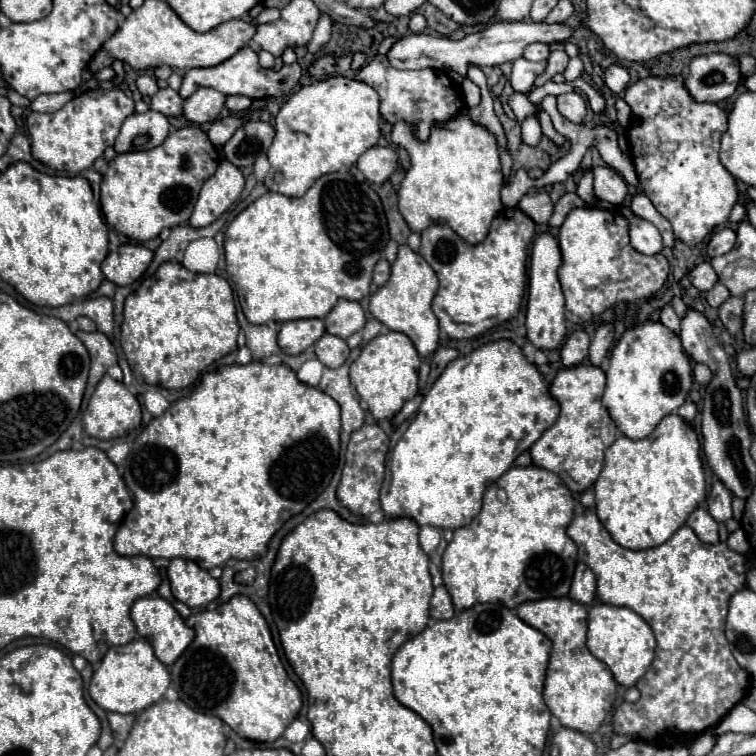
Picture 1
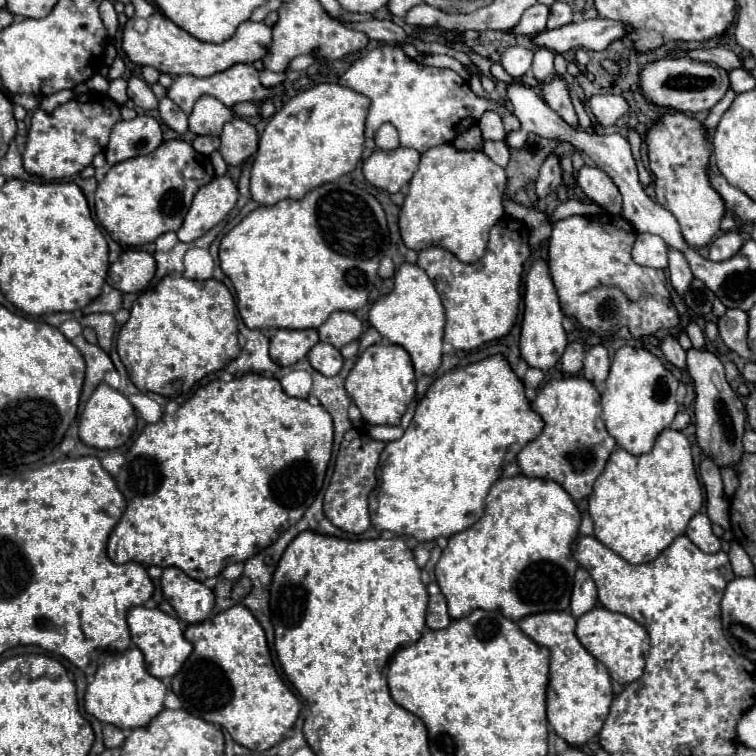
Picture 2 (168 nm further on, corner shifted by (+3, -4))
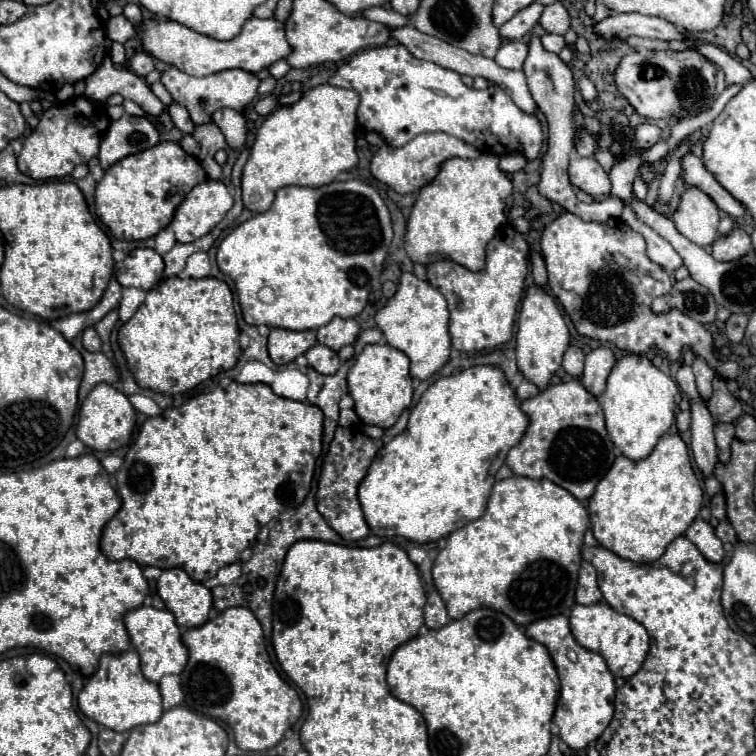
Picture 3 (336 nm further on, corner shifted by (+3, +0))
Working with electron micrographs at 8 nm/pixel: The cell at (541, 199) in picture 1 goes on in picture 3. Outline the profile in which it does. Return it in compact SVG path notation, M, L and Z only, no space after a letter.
M533 36L529 42L529 54L525 58L523 72L527 76L527 84L529 84L533 100L543 110L543 114L547 116L547 122L549 122L549 146L547 146L547 154L543 158L543 174L541 174L541 182L539 182L539 194L551 202L557 202L567 212L583 218L585 222L605 222L609 218L619 218L621 210L623 210L623 202L619 198L605 196L603 200L597 200L597 204L585 204L585 202L577 200L575 188L571 186L569 176L567 176L569 154L575 148L573 146L575 130L573 130L573 122L571 122L571 114L575 108L575 100L573 100L575 80L573 80L569 66L557 54L547 52L543 48L539 36Z

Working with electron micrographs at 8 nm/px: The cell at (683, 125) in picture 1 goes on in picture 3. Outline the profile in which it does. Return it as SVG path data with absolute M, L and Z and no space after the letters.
M687 188L681 196L681 204L673 214L675 228L687 240L697 246L711 246L717 238L719 226L719 208L707 194L695 188Z

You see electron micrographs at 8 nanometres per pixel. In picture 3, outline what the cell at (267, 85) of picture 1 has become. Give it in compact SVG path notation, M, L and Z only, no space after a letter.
M171 66L169 70L165 70L161 74L161 84L171 92L173 100L177 104L187 108L191 120L197 126L201 126L201 124L207 124L211 120L211 114L219 108L233 108L233 110L241 112L245 106L249 106L257 96L259 78L245 70L223 70L223 72L217 72L211 76L195 78L195 76L189 76L189 74L177 70L175 66Z

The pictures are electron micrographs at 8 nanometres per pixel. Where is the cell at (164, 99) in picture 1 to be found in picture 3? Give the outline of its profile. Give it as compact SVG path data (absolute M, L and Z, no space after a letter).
M171 104L171 106L169 106L169 114L171 114L171 120L175 122L175 126L177 126L181 132L191 134L191 132L195 130L195 124L191 122L191 118L189 118L189 114L187 114L187 110L185 110L183 106Z

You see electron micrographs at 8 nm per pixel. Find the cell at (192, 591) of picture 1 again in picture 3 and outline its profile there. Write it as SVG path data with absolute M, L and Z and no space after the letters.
M181 568L161 572L157 580L157 594L175 616L177 626L195 628L207 622L213 606L211 590L199 582L193 582Z

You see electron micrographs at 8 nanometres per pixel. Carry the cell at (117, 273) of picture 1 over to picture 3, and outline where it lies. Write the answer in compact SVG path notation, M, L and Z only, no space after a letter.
M137 248L115 266L121 286L151 290L163 276L163 258L151 248Z

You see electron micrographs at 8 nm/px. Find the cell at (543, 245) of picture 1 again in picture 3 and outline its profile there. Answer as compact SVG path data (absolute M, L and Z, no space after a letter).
M531 286L523 298L519 322L517 322L517 336L515 336L515 354L517 354L517 368L525 376L525 380L533 382L539 390L545 390L551 382L551 376L561 368L563 354L569 346L569 330L567 324L547 290L539 286Z

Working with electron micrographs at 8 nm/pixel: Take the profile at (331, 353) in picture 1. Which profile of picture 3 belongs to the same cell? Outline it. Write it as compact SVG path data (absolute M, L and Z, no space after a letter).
M315 344L311 350L307 350L305 358L307 358L307 362L309 362L311 368L315 368L319 374L327 374L327 376L335 374L337 368L339 368L339 364L341 364L337 352L329 350L323 344Z

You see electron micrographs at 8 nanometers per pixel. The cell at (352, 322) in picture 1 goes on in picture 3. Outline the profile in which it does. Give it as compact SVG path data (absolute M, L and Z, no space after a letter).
M335 316L329 324L317 330L317 340L319 344L337 352L347 344L353 344L357 340L357 334L359 334L359 324L353 318L345 320L345 318Z

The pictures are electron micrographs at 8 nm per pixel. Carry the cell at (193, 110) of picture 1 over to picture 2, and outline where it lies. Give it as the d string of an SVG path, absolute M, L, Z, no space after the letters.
M203 96L195 102L193 112L189 114L189 130L195 134L213 134L219 136L223 124L233 118L233 112L223 106L213 96Z

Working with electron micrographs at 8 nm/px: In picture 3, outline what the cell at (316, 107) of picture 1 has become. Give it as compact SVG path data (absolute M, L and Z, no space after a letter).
M321 84L303 98L291 106L283 106L269 114L261 128L257 130L257 138L251 146L251 156L243 168L243 204L247 210L253 214L267 212L273 198L275 190L283 186L311 186L319 188L325 184L331 184L333 178L339 172L351 170L357 164L357 152L355 152L355 126L357 126L357 106L359 106L359 94L355 90L345 90L345 88L335 88L331 84Z

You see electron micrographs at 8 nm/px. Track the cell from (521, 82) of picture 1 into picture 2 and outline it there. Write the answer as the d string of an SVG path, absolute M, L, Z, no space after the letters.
M537 48L531 70L533 70L533 76L539 82L545 82L547 78L551 78L551 74L555 74L555 70L553 70L553 52L549 52L547 48Z

